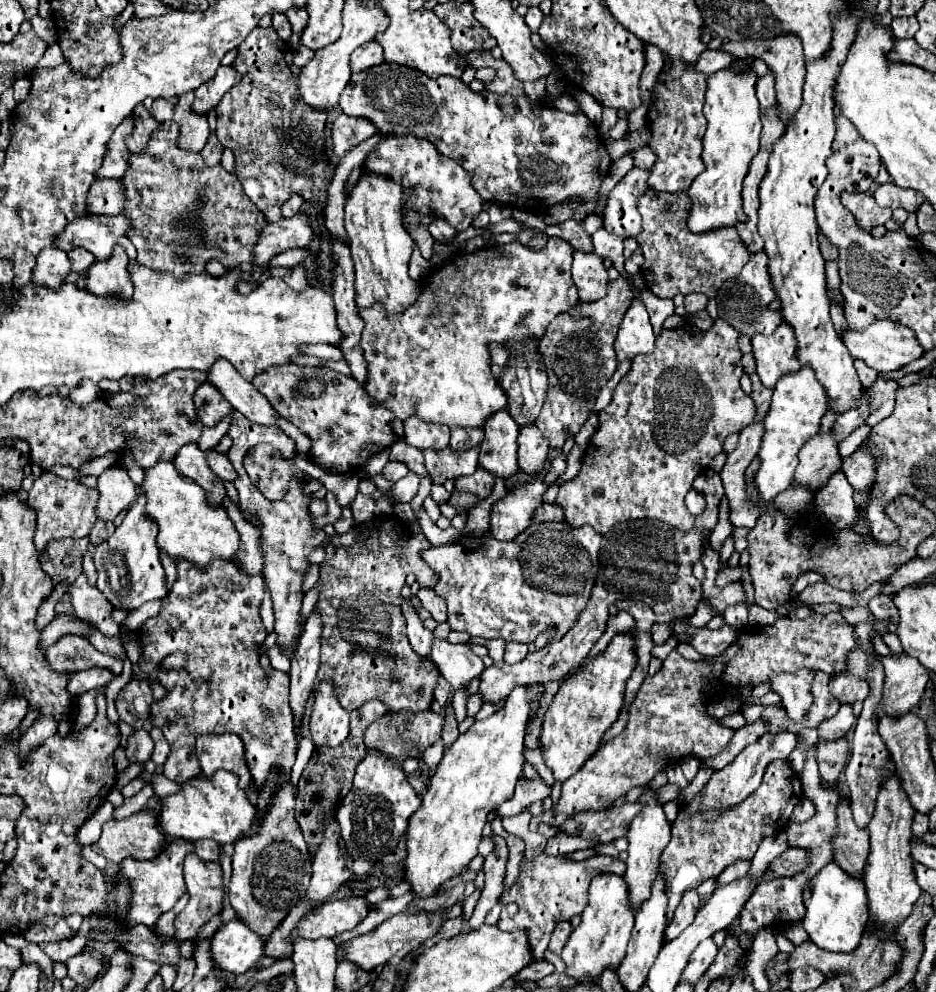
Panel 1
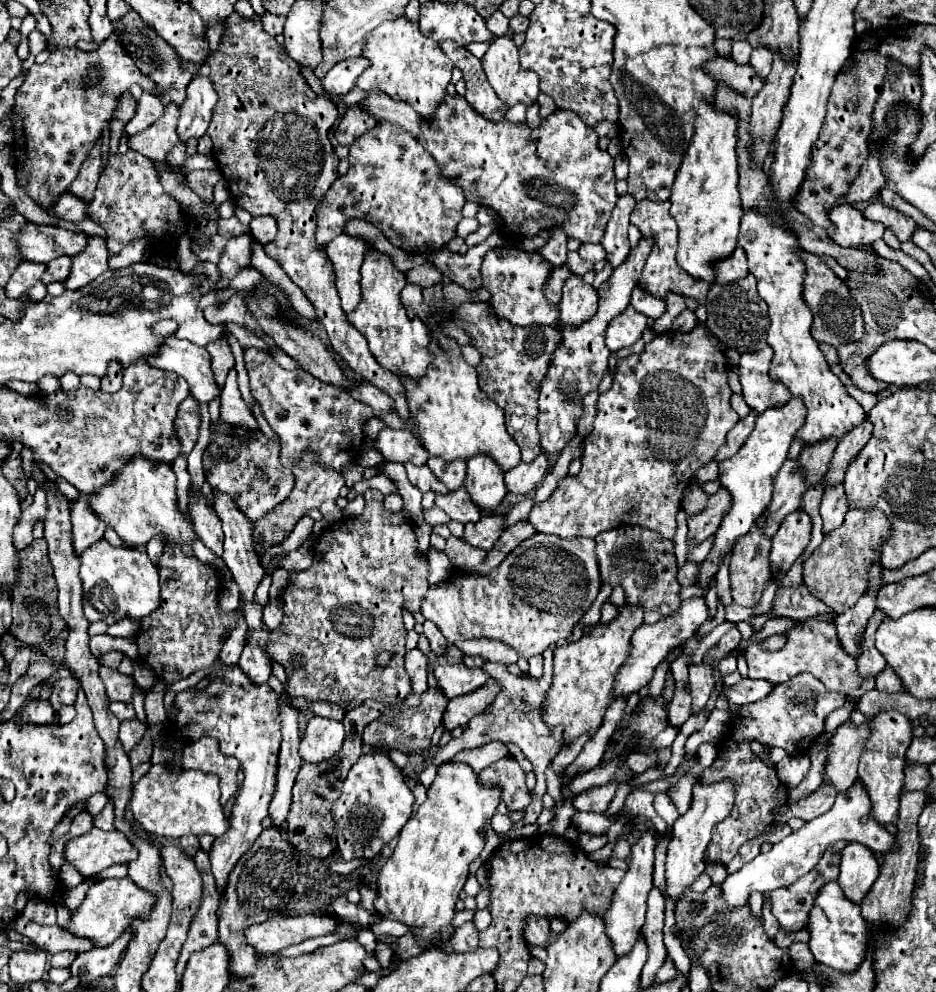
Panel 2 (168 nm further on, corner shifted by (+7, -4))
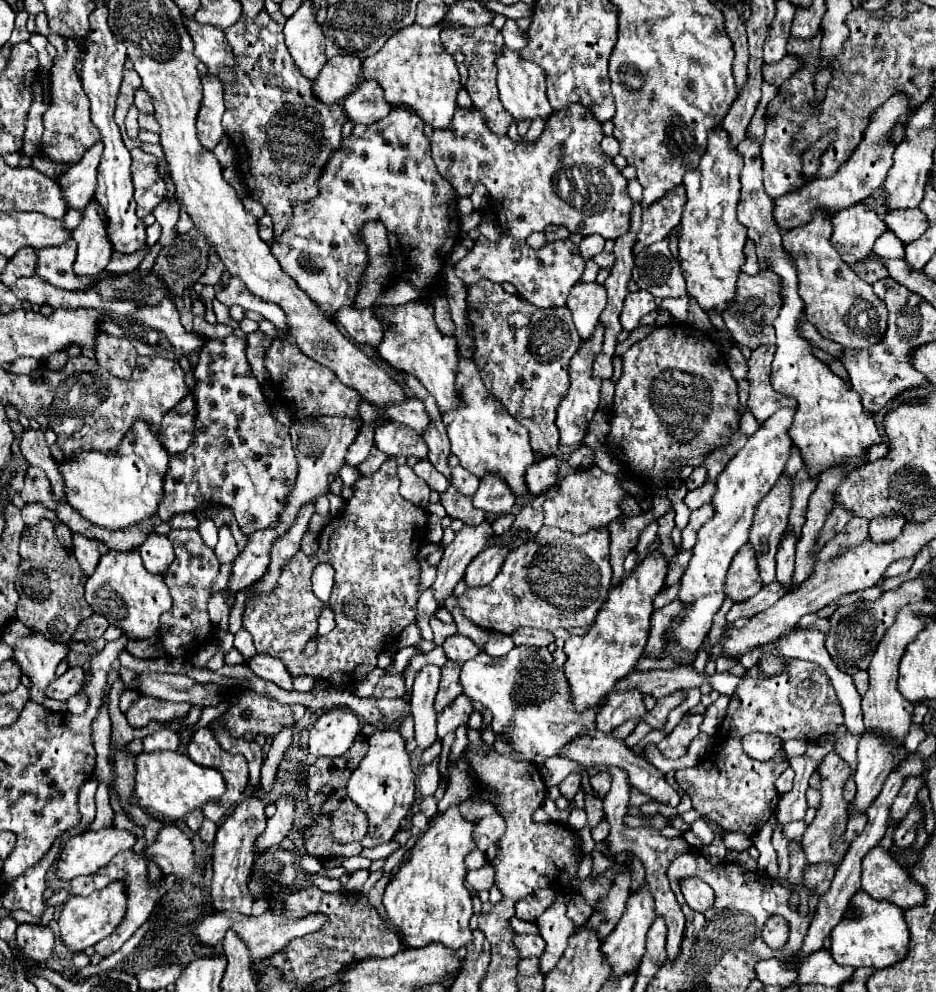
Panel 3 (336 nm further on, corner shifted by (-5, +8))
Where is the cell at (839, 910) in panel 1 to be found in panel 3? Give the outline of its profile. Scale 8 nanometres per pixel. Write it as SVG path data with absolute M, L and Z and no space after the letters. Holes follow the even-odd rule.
M858 891L852 897L852 907L856 911L856 917L842 919L830 939L832 947L830 953L836 963L840 965L850 965L850 967L872 967L872 969L884 969L900 963L908 955L908 945L910 945L910 933L908 925L904 921L904 911L892 903L886 901L876 901L864 891Z

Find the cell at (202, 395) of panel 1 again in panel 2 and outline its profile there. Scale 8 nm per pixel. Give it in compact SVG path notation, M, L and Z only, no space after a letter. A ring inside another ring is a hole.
M190 395L186 397L180 407L178 407L178 417L176 417L176 431L180 435L182 441L182 453L188 455L198 439L198 431L200 431L200 403Z

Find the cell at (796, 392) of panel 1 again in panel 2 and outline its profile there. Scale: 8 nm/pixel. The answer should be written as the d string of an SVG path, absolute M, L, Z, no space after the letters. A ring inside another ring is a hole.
M792 397L782 407L768 407L768 411L758 415L756 427L750 433L750 437L746 439L746 443L740 447L740 451L734 457L720 463L718 481L730 491L732 507L730 507L728 515L724 515L724 523L720 525L720 531L716 531L716 535L714 535L714 547L712 547L708 559L700 565L700 575L696 581L698 585L702 585L702 587L710 585L710 579L718 571L718 555L730 551L734 541L738 537L746 535L752 529L754 521L768 509L768 505L772 501L774 479L776 479L784 459L788 457L790 445L792 445L798 429L804 425L804 415L806 415L806 407L804 407L804 401L798 397Z

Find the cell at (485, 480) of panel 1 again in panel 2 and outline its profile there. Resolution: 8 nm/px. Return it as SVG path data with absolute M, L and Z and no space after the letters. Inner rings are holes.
M458 487L456 491L450 491L446 495L438 493L436 495L436 507L440 507L442 511L446 511L446 515L450 519L456 519L460 523L470 523L470 521L478 521L482 517L480 507L470 499L466 487Z

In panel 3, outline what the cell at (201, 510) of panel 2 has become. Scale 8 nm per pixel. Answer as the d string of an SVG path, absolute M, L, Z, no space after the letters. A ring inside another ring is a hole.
M226 525L220 527L220 539L218 539L218 545L214 551L216 551L216 557L220 563L234 563L234 559L238 557L236 541L234 541L234 537Z

